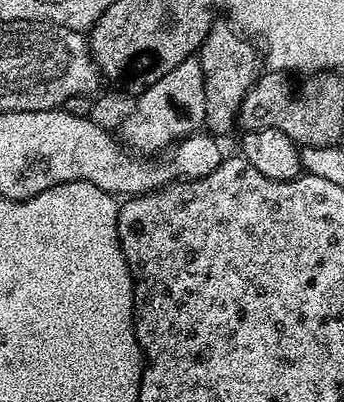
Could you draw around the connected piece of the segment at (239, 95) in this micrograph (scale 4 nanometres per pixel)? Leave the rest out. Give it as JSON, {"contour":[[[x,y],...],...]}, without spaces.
{"contour":[[[215,20],[214,26],[210,28],[210,33],[206,37],[200,52],[197,54],[197,59],[202,64],[204,71],[204,89],[206,91],[206,124],[205,128],[211,134],[223,135],[222,133],[230,133],[236,129],[236,122],[240,117],[242,101],[248,95],[248,91],[254,82],[260,76],[260,68],[258,69],[258,57],[260,61],[260,53],[249,45],[251,42],[229,20]]]}

